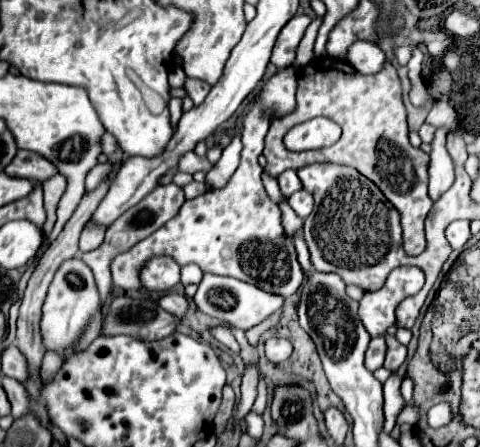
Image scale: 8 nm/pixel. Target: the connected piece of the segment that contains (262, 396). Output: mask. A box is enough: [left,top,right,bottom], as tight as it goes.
[251,370,267,414]

